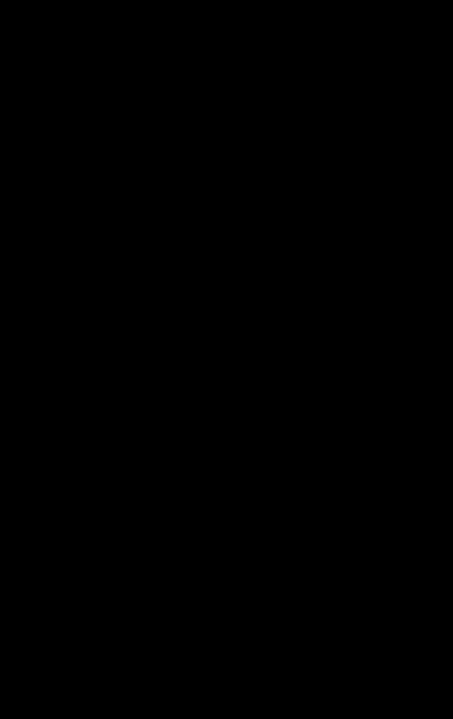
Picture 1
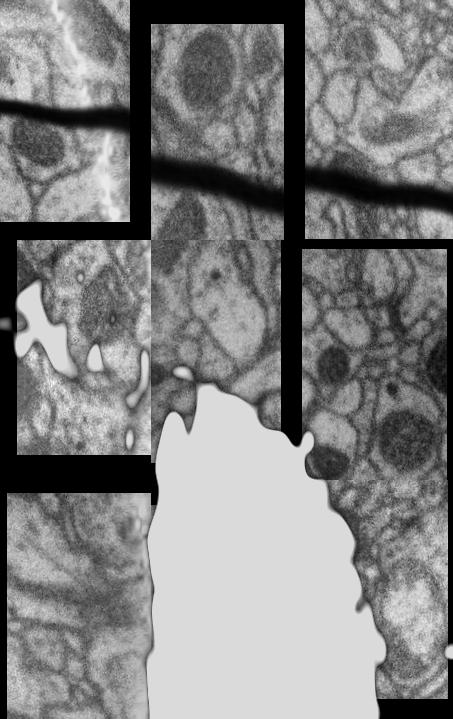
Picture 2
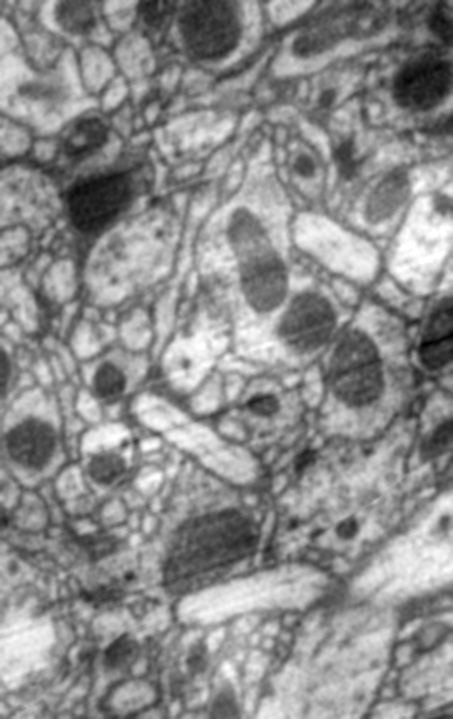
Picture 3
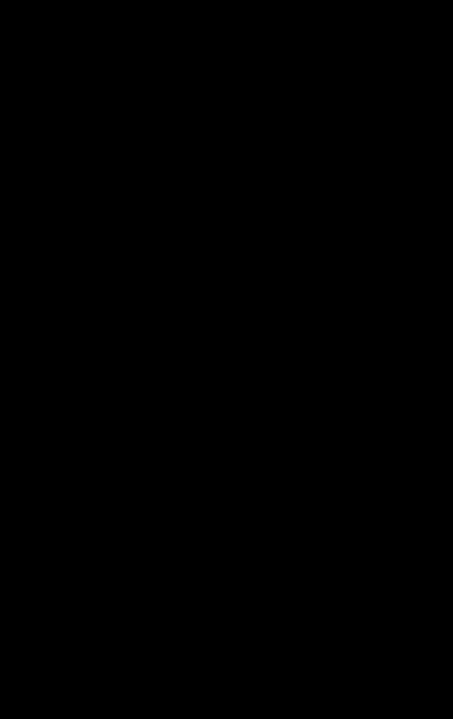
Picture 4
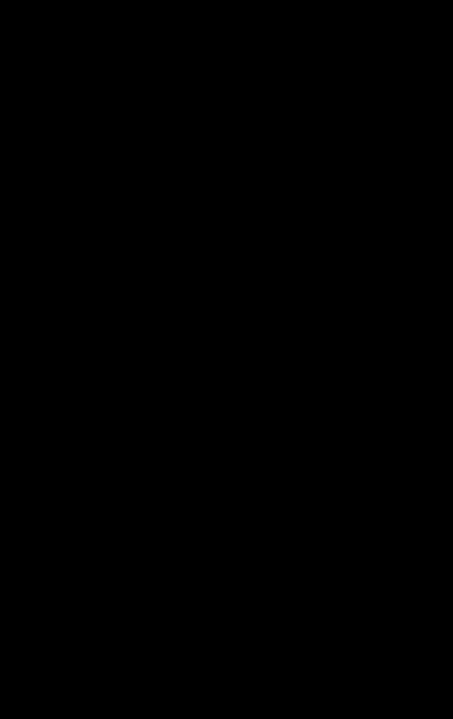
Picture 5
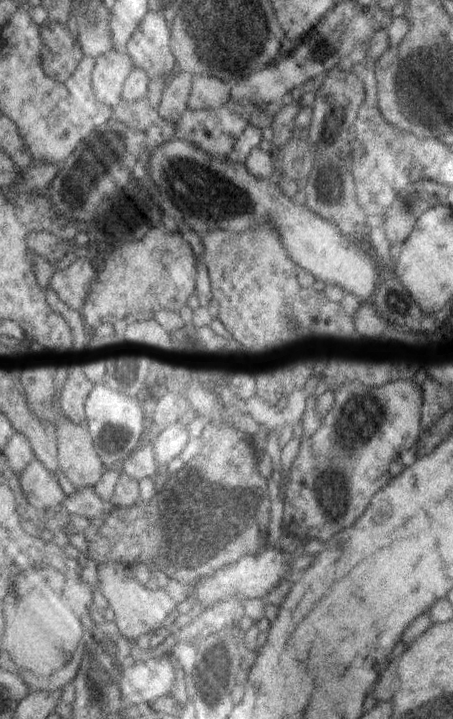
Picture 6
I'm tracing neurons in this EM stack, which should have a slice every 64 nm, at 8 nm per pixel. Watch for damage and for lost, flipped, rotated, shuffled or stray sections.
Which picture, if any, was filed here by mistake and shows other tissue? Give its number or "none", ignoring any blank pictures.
none

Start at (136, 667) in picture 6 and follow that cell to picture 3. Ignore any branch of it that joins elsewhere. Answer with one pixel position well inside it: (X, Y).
(133, 696)

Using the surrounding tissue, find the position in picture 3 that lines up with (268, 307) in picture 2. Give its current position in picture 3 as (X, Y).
(157, 352)

